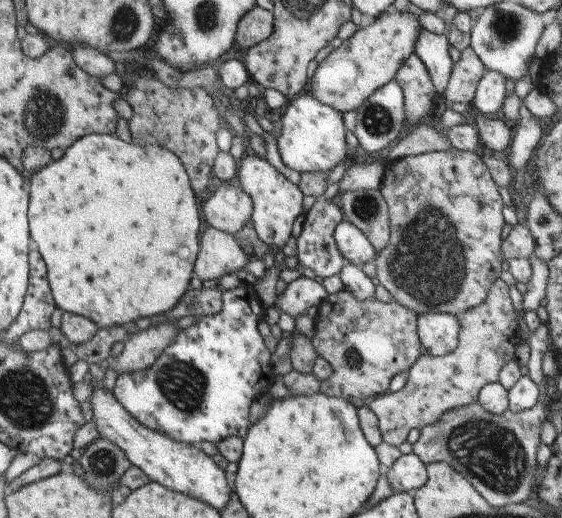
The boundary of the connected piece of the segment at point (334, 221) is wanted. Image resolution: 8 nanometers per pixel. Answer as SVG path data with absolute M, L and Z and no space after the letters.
M324 197L317 198L311 209L305 214L305 220L301 234L297 240L296 255L304 267L312 269L317 278L332 277L340 275L342 269L348 263L344 255L340 253L336 245L335 231L336 228L346 219L343 208L326 201Z

